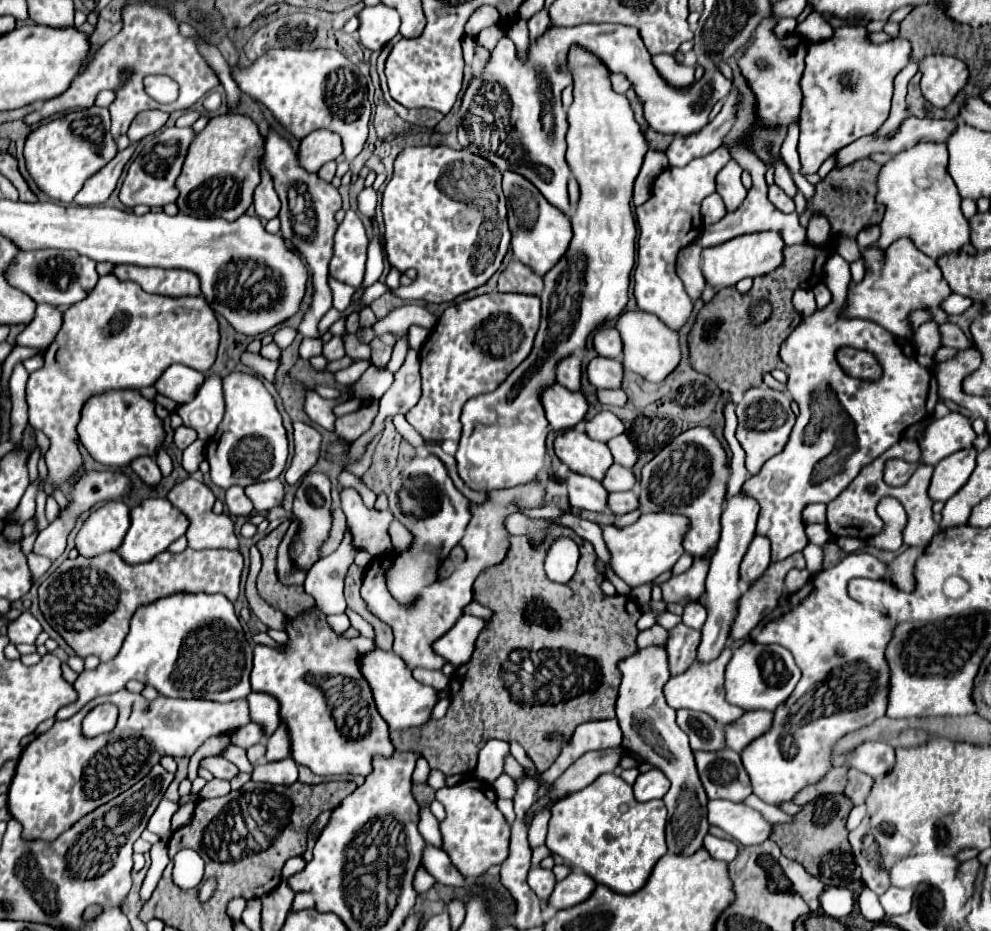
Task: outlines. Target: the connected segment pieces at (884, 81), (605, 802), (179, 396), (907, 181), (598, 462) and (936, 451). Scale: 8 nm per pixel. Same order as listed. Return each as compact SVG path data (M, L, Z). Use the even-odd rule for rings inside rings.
M863 25L837 27L829 39L809 47L805 71L801 75L803 109L799 119L799 157L803 175L817 173L829 155L859 137L875 133L883 125L891 109L893 79L907 65L909 55L909 41L893 39L889 43L875 45L869 41L869 31ZM851 71L859 75L859 87L855 87L851 79L841 79Z
M603 773L583 791L577 791L575 795L565 797L555 803L555 807L551 807L547 847L551 849L551 853L561 855L565 863L587 873L597 883L607 885L611 891L635 893L639 891L639 887L643 887L643 883L647 883L655 863L667 853L665 821L667 809L663 807L663 801L639 803L633 797L631 785L627 785L617 773Z
M175 363L173 367L167 367L161 373L161 377L155 381L153 387L157 389L157 393L183 405L195 397L195 391L199 391L203 381L205 381L203 373Z
M917 143L901 153L891 155L891 159L881 167L877 175L875 201L885 205L885 217L881 221L881 237L877 241L877 247L887 249L893 241L909 237L919 251L933 259L935 255L963 251L963 245L969 243L969 221L961 213L961 197L955 191L953 181L941 181L941 173L947 173L947 143Z
M577 425L557 435L555 439L555 455L569 465L571 471L581 475L591 475L593 479L603 479L607 467L611 467L613 459L607 451L607 445L601 441L593 441L585 435L583 427Z
M949 413L941 419L935 419L927 425L919 439L921 457L919 463L923 465L937 465L943 457L971 447L975 439L975 431L971 421L961 413Z

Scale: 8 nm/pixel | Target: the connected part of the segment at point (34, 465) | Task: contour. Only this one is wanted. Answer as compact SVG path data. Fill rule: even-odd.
M38 446L33 451L33 454L34 455L30 455L27 463L30 484L38 477L38 461L40 458L40 448Z

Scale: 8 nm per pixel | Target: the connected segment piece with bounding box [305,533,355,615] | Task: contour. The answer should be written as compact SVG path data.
M345 533L343 543L339 549L325 557L321 563L315 565L307 573L305 579L305 591L315 599L317 607L321 611L329 613L343 613L345 611L345 597L343 597L343 577L349 565L353 563L353 547L351 547L351 535Z

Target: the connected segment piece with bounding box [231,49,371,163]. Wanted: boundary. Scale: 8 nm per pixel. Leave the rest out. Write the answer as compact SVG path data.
M269 49L249 67L231 65L231 77L243 93L261 101L297 139L315 129L329 129L341 135L347 163L361 153L369 131L371 103L367 101L365 77L343 53L333 49Z

